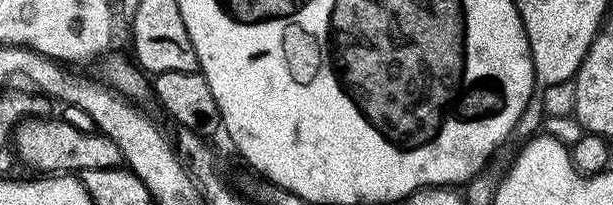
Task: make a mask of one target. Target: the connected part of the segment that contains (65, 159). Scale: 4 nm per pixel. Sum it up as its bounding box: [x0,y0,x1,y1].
[17,118,121,174]

